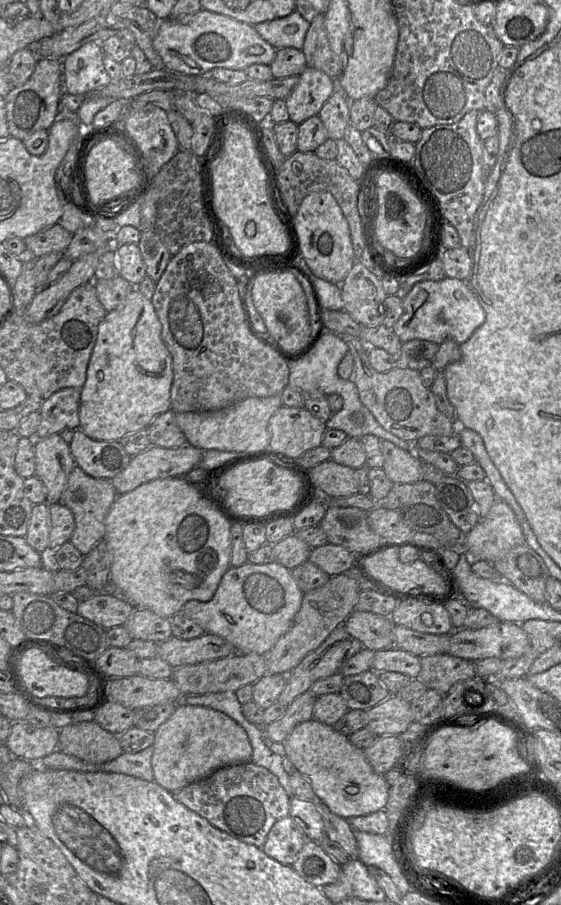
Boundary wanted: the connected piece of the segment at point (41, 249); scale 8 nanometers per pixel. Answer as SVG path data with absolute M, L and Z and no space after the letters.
M57 223L24 240L31 257L38 258L51 252L64 252L72 238L73 234Z

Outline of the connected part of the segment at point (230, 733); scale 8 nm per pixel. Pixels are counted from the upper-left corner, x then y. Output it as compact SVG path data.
M179 703L175 712L160 725L154 734L152 755L154 781L170 792L176 793L191 783L208 778L226 766L252 760L253 749L245 729L228 715L211 708Z

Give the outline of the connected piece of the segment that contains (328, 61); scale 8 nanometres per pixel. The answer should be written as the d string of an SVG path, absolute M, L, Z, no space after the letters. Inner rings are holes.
M325 14L317 15L311 22L302 51L306 57L307 67L320 70L331 79L340 75L341 61L330 47Z

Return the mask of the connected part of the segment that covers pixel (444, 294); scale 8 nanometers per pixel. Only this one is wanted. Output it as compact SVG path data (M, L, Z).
M446 277L440 281L421 281L413 286L402 301L403 314L392 328L403 343L424 339L438 344L446 340L462 344L486 318L484 309L468 285L468 280Z

